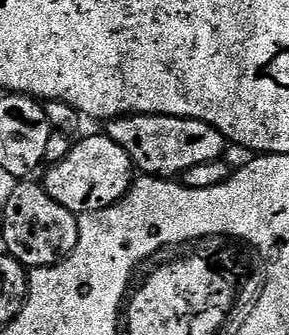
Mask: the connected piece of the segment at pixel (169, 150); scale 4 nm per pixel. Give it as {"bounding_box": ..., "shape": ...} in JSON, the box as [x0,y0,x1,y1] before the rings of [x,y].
{"bounding_box":[105,114,229,180],"shape":[[[130,114],[124,118],[112,118],[106,123],[105,133],[111,137],[113,144],[121,144],[121,148],[125,148],[125,152],[129,152],[129,160],[133,160],[136,171],[140,175],[168,180],[178,179],[189,168],[197,168],[197,164],[220,161],[229,145],[223,134],[217,132],[217,128],[213,128],[201,120],[161,116],[160,114]]]}

